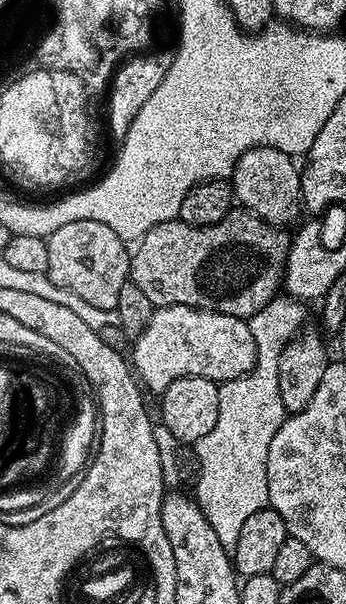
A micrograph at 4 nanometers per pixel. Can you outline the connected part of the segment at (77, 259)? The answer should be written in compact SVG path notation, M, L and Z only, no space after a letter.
M70 221L70 225L62 225L62 229L54 229L52 235L47 236L48 252L50 253L50 265L46 272L48 280L58 289L66 289L74 297L82 297L94 305L94 309L106 309L115 311L118 305L118 293L130 281L130 251L125 240L110 229L110 225L102 225L102 221Z

